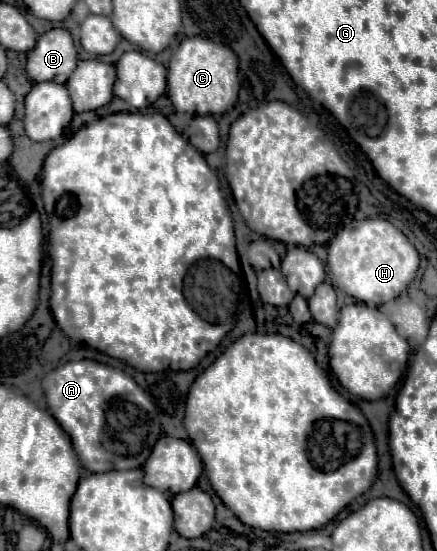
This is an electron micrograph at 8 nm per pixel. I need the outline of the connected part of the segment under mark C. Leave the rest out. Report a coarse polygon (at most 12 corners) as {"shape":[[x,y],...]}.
{"shape":[[185,38],[167,90],[187,114],[221,116],[237,102],[227,46]]}

